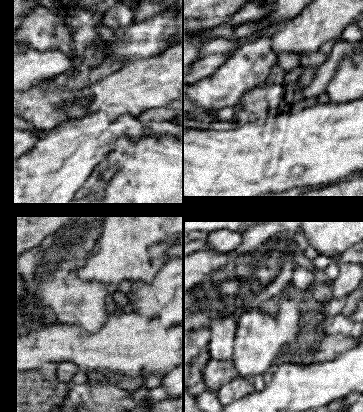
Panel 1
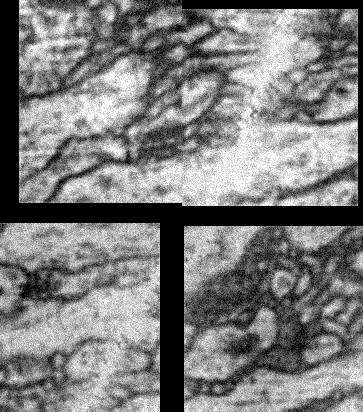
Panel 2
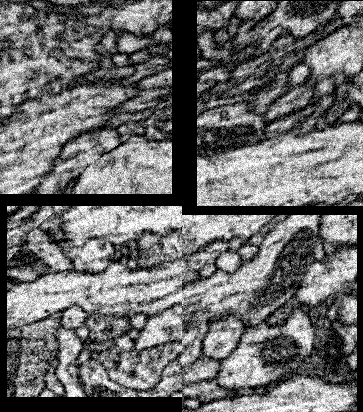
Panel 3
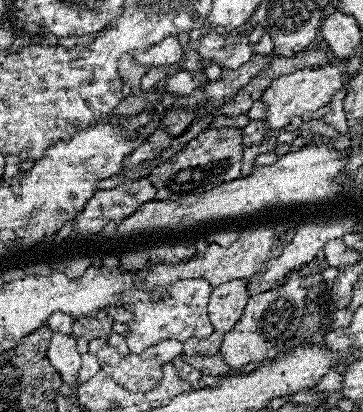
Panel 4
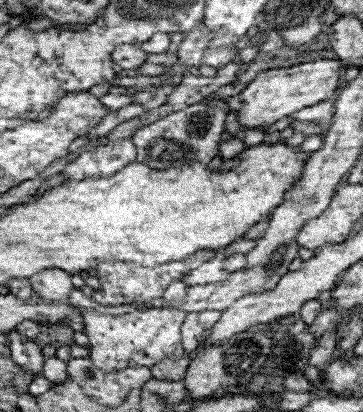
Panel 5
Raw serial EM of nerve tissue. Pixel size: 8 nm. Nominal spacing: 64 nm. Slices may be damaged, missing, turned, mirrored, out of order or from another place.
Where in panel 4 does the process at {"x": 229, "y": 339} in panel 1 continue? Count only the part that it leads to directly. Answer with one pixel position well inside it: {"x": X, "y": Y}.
{"x": 230, "y": 300}

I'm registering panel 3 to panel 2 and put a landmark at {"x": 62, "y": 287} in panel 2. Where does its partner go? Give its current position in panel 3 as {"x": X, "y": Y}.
{"x": 150, "y": 257}

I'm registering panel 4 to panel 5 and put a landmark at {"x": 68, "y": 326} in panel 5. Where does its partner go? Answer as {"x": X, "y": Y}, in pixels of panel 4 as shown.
{"x": 96, "y": 307}

